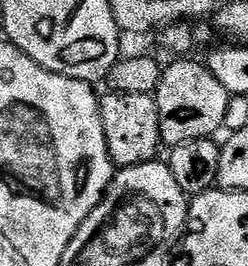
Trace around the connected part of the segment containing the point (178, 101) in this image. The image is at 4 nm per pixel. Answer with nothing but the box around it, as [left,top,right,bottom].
[154,60,230,147]

